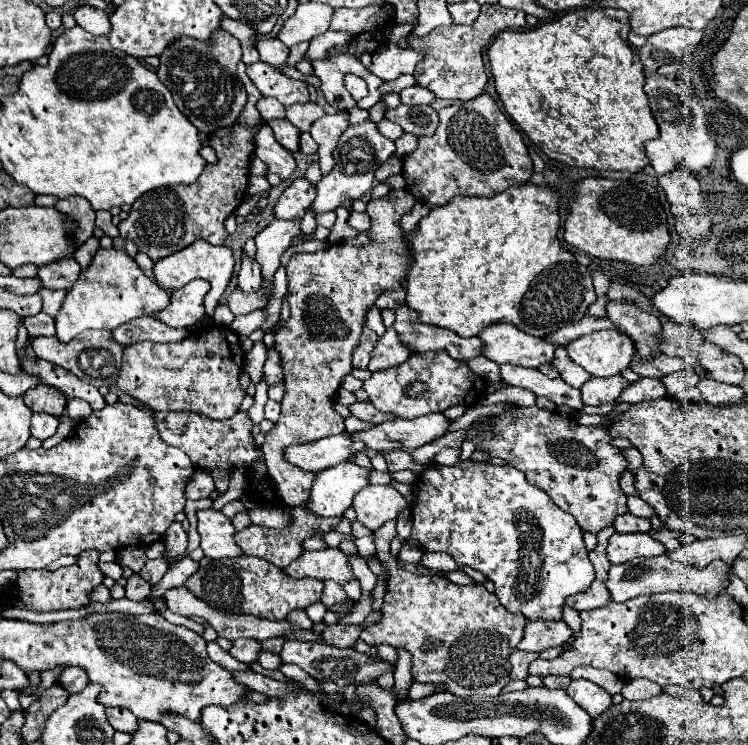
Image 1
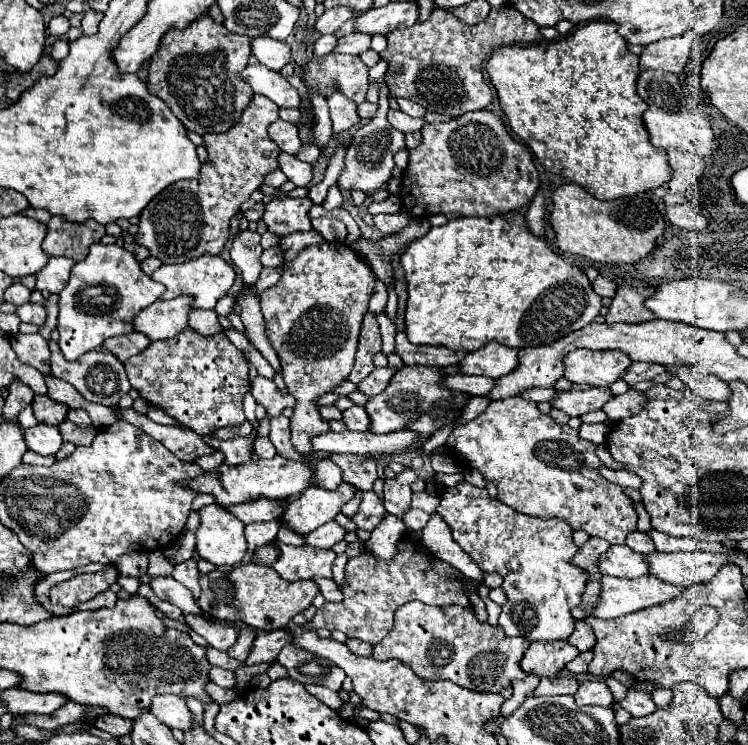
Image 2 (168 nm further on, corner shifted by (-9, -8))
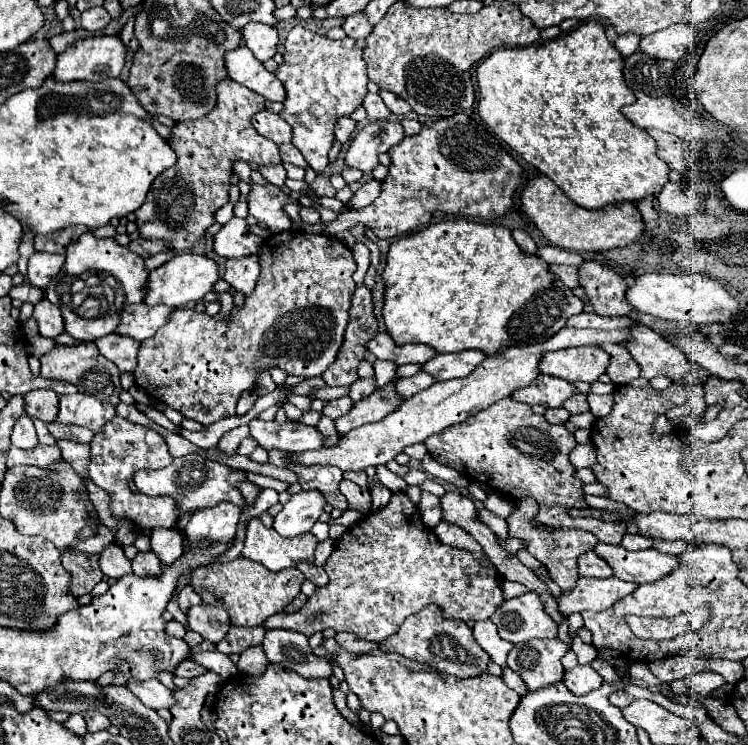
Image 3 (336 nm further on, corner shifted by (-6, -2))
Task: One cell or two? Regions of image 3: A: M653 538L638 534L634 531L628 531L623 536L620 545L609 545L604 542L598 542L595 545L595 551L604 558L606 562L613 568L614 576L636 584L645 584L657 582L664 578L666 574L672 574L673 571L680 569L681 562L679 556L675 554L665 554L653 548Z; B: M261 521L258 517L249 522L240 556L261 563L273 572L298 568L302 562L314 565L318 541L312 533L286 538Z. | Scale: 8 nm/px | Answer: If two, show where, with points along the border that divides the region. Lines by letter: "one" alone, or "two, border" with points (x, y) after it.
A: two, border (620, 544), (625, 549), (630, 550), (652, 547)
B: one

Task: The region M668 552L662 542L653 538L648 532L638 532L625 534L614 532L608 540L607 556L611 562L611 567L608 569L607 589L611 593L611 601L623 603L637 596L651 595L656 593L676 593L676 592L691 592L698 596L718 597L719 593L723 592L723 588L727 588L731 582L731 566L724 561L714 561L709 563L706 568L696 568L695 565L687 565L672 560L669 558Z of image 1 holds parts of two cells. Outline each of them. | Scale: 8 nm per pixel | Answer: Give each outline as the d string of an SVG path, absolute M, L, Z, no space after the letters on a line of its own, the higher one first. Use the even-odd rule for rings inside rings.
M614 532L608 540L607 556L612 564L627 563L639 557L660 556L668 552L662 542L648 532Z
M667 553L660 556L639 557L627 563L612 564L608 569L607 589L611 593L611 601L623 603L637 596L656 593L691 592L698 596L718 597L731 582L731 566L724 561L714 561L706 568L696 568L672 560Z

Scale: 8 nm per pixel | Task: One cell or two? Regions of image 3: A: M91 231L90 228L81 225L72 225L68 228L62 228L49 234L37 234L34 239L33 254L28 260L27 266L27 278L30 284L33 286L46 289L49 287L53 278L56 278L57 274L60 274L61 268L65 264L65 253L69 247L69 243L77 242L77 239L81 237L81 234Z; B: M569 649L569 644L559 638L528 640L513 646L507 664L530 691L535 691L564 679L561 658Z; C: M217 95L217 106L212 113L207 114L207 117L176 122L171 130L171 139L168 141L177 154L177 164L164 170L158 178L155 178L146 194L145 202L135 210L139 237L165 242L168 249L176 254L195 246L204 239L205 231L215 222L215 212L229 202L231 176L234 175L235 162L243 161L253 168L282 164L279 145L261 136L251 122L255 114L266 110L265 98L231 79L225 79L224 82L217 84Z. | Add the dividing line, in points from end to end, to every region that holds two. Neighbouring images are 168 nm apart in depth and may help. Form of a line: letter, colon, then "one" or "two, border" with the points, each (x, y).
A: two, border (35, 251), (53, 252), (63, 255)
B: one
C: one

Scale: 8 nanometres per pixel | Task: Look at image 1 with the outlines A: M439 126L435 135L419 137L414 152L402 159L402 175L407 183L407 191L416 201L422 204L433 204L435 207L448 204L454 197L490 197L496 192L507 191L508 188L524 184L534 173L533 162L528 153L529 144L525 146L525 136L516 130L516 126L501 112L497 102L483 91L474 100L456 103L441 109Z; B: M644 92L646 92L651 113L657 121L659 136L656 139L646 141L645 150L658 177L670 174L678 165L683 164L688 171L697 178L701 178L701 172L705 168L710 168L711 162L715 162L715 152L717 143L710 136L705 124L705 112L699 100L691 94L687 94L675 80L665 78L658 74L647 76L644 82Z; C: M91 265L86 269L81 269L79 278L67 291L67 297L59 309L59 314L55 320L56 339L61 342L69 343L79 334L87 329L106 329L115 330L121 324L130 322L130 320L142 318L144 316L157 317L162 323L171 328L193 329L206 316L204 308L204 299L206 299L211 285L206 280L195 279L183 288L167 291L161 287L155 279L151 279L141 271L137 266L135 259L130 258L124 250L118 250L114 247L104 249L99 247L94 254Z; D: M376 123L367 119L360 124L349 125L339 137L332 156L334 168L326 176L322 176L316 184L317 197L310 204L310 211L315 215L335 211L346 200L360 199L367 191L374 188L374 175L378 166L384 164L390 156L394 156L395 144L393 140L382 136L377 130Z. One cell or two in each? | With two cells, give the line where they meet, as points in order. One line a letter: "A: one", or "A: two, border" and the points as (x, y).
A: one
B: one
C: two, border (170, 291), (170, 302), (154, 315)
D: one

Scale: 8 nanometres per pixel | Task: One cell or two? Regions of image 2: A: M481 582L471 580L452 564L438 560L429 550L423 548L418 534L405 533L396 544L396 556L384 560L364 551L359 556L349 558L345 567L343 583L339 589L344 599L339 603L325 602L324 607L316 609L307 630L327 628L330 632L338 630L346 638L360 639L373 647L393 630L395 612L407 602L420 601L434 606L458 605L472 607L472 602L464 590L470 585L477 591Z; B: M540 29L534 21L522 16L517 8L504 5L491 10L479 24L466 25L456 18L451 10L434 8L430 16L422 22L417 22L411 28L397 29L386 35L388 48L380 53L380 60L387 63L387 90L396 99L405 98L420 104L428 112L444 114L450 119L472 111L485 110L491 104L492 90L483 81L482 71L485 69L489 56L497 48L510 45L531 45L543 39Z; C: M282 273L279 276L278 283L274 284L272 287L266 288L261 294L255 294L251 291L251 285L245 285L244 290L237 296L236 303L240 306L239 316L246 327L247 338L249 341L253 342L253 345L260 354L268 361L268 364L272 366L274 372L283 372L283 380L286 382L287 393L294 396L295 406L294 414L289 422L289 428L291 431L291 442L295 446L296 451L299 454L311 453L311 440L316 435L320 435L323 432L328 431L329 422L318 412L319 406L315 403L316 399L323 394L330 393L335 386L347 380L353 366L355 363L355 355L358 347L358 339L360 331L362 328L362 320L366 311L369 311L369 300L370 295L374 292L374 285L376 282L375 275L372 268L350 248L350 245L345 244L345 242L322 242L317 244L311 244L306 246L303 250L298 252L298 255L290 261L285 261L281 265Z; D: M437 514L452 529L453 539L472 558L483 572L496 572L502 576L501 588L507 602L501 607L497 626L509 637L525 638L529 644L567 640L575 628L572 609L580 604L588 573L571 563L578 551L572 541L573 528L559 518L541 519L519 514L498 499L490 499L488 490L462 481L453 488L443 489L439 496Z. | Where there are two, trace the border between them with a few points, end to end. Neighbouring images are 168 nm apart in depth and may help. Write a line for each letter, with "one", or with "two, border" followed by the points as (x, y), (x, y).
A: one
B: one
C: two, border (259, 294), (265, 335), (270, 341), (270, 346), (275, 352), (281, 368)
D: one

